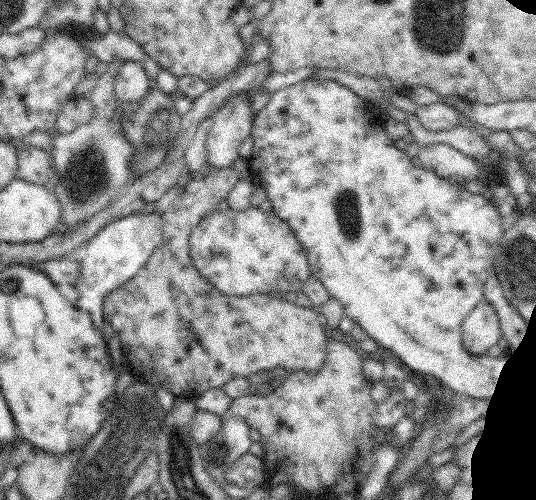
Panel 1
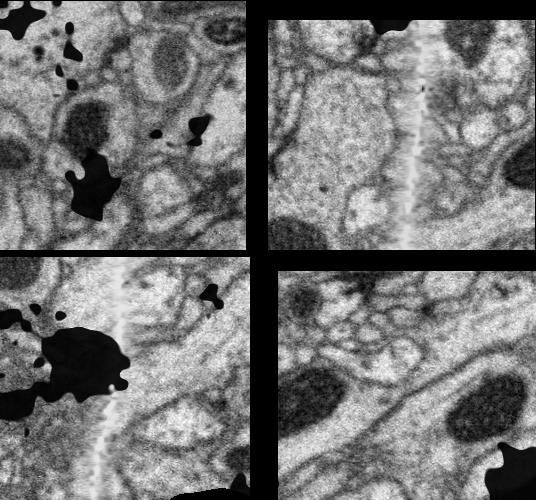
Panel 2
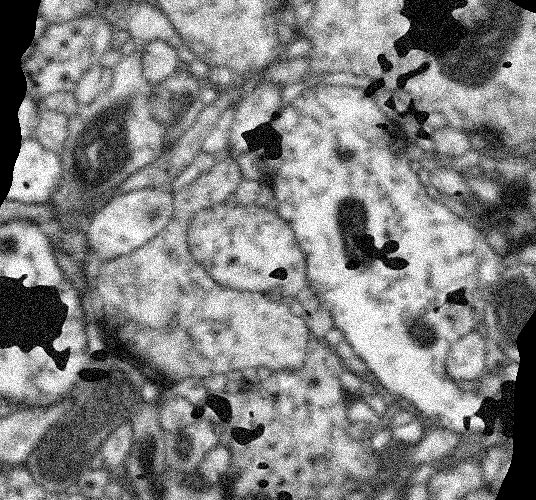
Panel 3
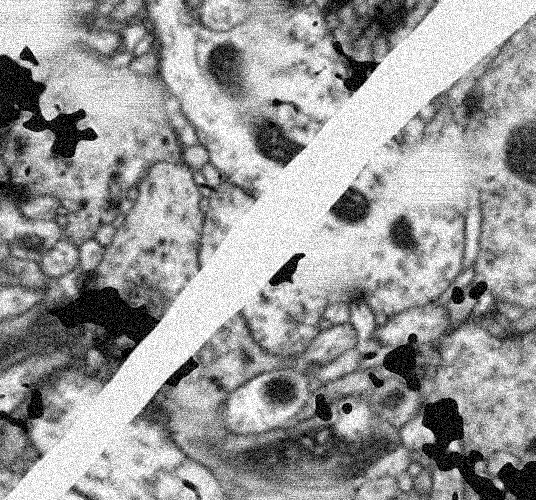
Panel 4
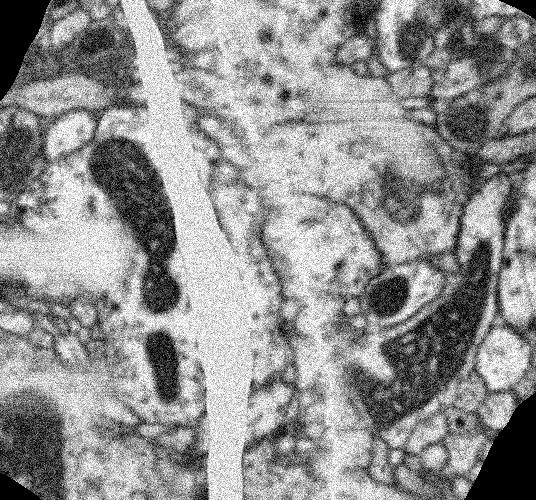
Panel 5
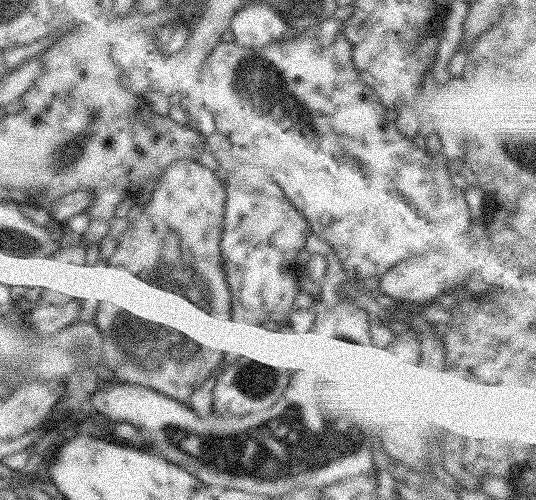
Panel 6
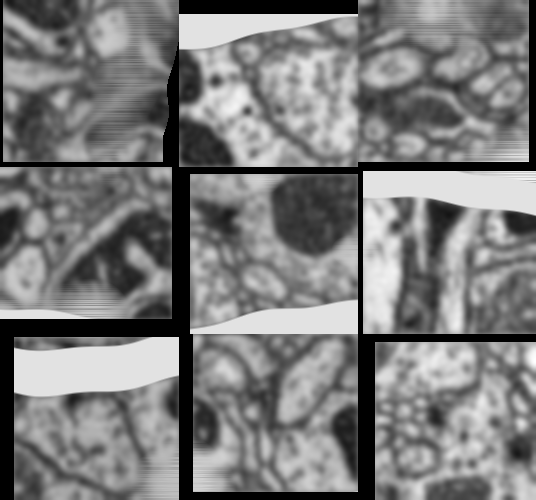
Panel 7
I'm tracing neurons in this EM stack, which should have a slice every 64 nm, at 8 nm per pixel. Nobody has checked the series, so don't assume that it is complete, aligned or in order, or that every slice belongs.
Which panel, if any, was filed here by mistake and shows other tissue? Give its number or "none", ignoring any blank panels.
2

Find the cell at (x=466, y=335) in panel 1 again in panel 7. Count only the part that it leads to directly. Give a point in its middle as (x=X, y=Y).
(x=108, y=33)

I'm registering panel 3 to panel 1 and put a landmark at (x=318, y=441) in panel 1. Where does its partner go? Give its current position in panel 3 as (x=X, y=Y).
(x=287, y=447)

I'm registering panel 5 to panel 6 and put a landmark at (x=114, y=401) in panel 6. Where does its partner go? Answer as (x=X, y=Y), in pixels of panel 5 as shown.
(x=493, y=183)

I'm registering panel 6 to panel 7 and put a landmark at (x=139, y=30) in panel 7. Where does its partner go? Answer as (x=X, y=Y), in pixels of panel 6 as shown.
(x=280, y=1)

